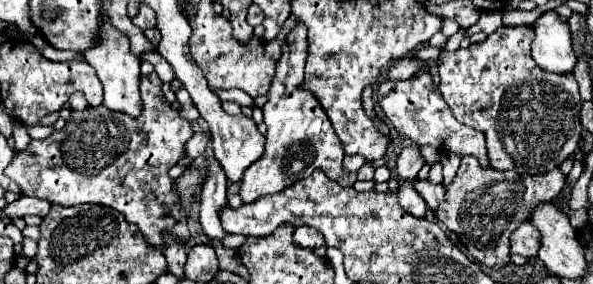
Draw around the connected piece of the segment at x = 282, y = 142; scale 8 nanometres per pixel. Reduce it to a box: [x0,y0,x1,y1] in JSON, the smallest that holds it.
[239,26,357,204]

